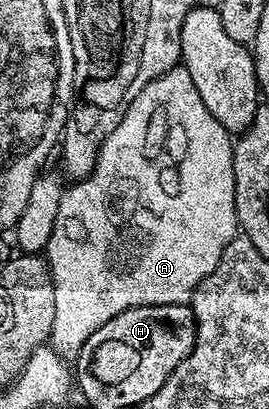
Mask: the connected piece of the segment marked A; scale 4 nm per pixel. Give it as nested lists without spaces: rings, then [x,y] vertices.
[[[180,65],[169,69],[169,73],[165,73],[153,81],[149,81],[149,85],[145,85],[145,89],[141,89],[141,93],[137,93],[137,97],[129,105],[125,117],[121,117],[121,125],[117,125],[117,129],[113,129],[113,133],[109,133],[109,137],[105,137],[105,141],[101,145],[101,153],[95,162],[93,173],[89,177],[72,182],[63,192],[63,196],[59,202],[59,208],[57,209],[57,225],[53,229],[53,237],[49,237],[49,245],[45,252],[47,267],[51,270],[51,280],[53,281],[53,329],[51,330],[51,338],[49,340],[50,347],[55,350],[62,359],[75,361],[78,360],[85,341],[89,341],[89,337],[93,337],[93,333],[97,333],[97,329],[101,329],[101,325],[105,325],[105,321],[113,321],[113,317],[117,317],[117,313],[125,313],[125,309],[148,307],[149,305],[190,304],[197,285],[201,285],[201,281],[205,281],[205,277],[209,277],[209,273],[213,273],[213,269],[217,269],[217,265],[223,259],[223,254],[229,245],[229,241],[235,239],[238,231],[239,218],[235,212],[235,174],[233,173],[232,132],[227,131],[225,125],[221,125],[221,121],[217,121],[217,117],[213,117],[213,113],[209,113],[209,109],[205,109],[205,101],[201,101],[201,93],[197,93],[197,85],[193,85],[193,77],[189,77],[186,67]]]

